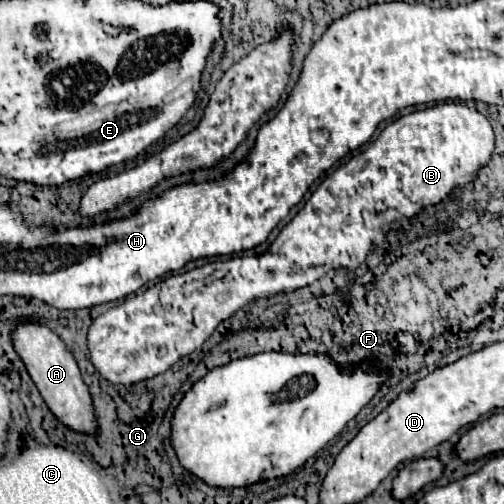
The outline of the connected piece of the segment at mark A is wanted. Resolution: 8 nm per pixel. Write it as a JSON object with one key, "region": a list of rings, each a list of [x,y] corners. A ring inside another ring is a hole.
{"region":[[[30,322],[30,324],[20,324],[14,332],[14,348],[22,362],[28,368],[28,374],[36,382],[38,390],[42,392],[42,398],[46,400],[48,408],[66,424],[68,428],[74,428],[76,432],[96,432],[98,422],[92,406],[92,398],[88,392],[88,386],[84,384],[80,376],[80,368],[74,360],[74,356],[68,352],[64,342],[46,326]]]}

